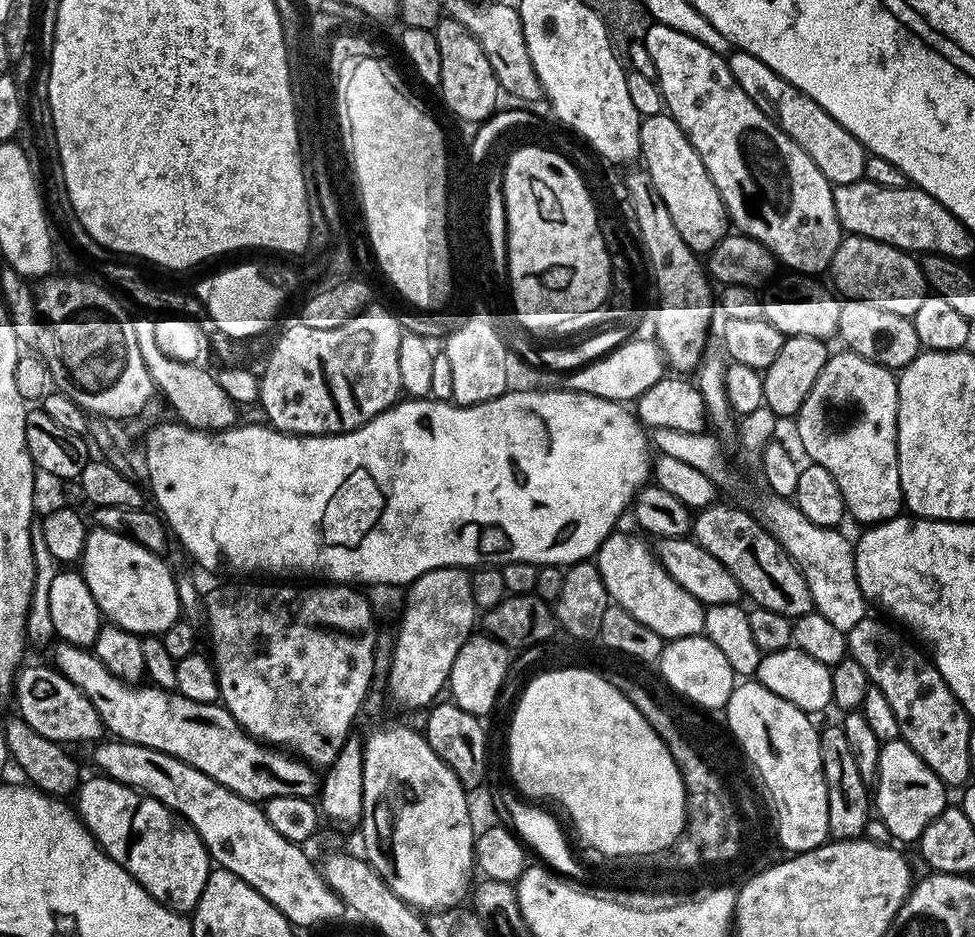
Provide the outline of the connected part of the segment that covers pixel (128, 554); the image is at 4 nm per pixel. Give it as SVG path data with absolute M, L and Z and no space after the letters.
M93 527L84 543L84 552L78 561L78 571L84 575L94 602L98 602L101 617L109 624L116 624L128 632L137 634L163 634L174 621L181 619L181 609L173 570L163 564L155 552L146 550L138 542L122 534L114 534L105 528Z

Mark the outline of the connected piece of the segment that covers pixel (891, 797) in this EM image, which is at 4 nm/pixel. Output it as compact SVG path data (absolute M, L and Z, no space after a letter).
M905 740L881 743L878 774L874 781L874 812L886 824L893 841L919 841L926 826L934 822L944 808L949 807L948 792L938 774L934 774L934 770L930 770L930 766L926 766L918 754L914 754Z

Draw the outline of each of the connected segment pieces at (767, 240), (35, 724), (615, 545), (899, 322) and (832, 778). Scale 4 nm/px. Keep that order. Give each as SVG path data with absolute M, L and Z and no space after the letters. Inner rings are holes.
M655 22L646 30L642 42L654 61L655 81L664 95L667 115L676 119L676 125L684 131L694 150L698 150L706 174L710 174L714 186L718 186L731 227L737 233L757 240L793 273L827 273L840 245L842 229L834 210L834 186L826 174L810 162L810 154L758 110L750 94L734 82L734 74L730 74L728 61L721 53L710 50L710 46L698 42L698 38L690 38L690 34L682 34L682 30L674 30L674 26Z
M21 667L14 681L14 701L20 707L19 719L33 731L64 746L84 744L87 740L96 742L105 735L104 719L86 698L86 694L74 682L70 682L63 672L55 667ZM100 736L100 737L99 737Z
M613 531L612 535L604 539L600 551L594 557L596 569L602 574L602 582L611 603L634 614L642 626L650 626L650 630L663 636L665 641L701 635L704 630L705 605L682 590L682 586L678 586L678 582L666 574L650 544L648 548L647 539L620 531Z
M845 299L841 303L837 330L838 340L844 343L841 345L847 351L858 354L883 368L899 370L910 366L910 362L914 362L914 358L922 351L918 330L912 317L893 314L883 306L877 306L875 302Z
M839 723L829 728L821 727L820 753L826 782L826 806L828 807L828 834L837 840L854 840L864 836L864 827L870 817L870 784L858 774L858 762L854 762L854 750L846 742L846 734Z

